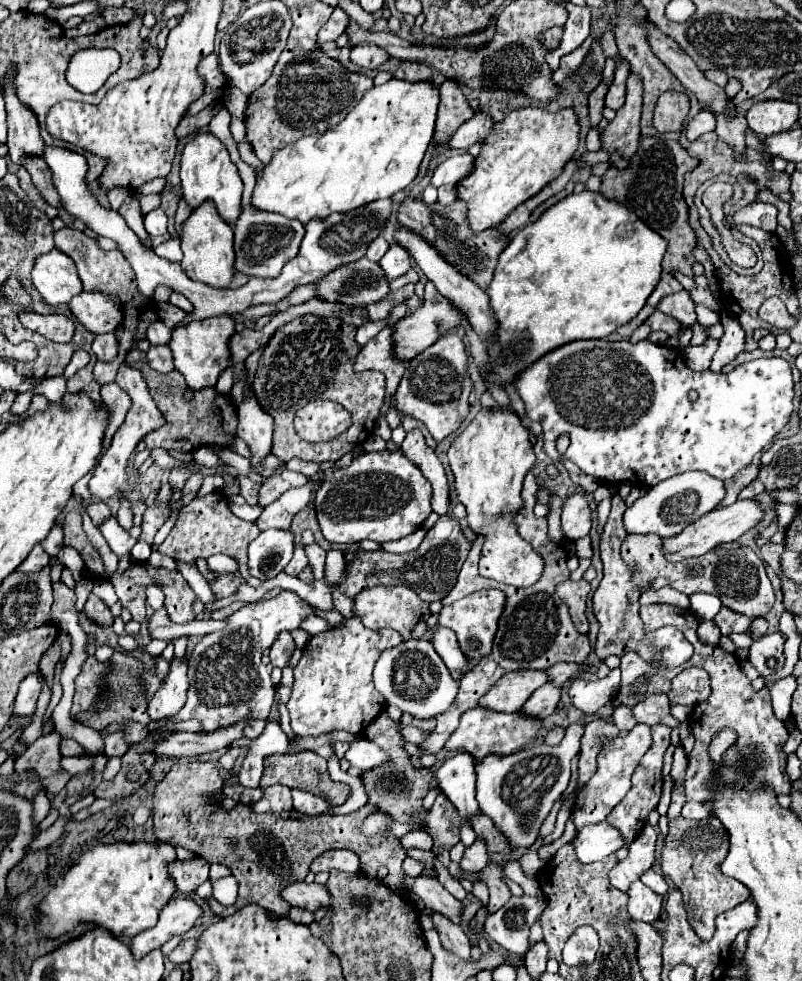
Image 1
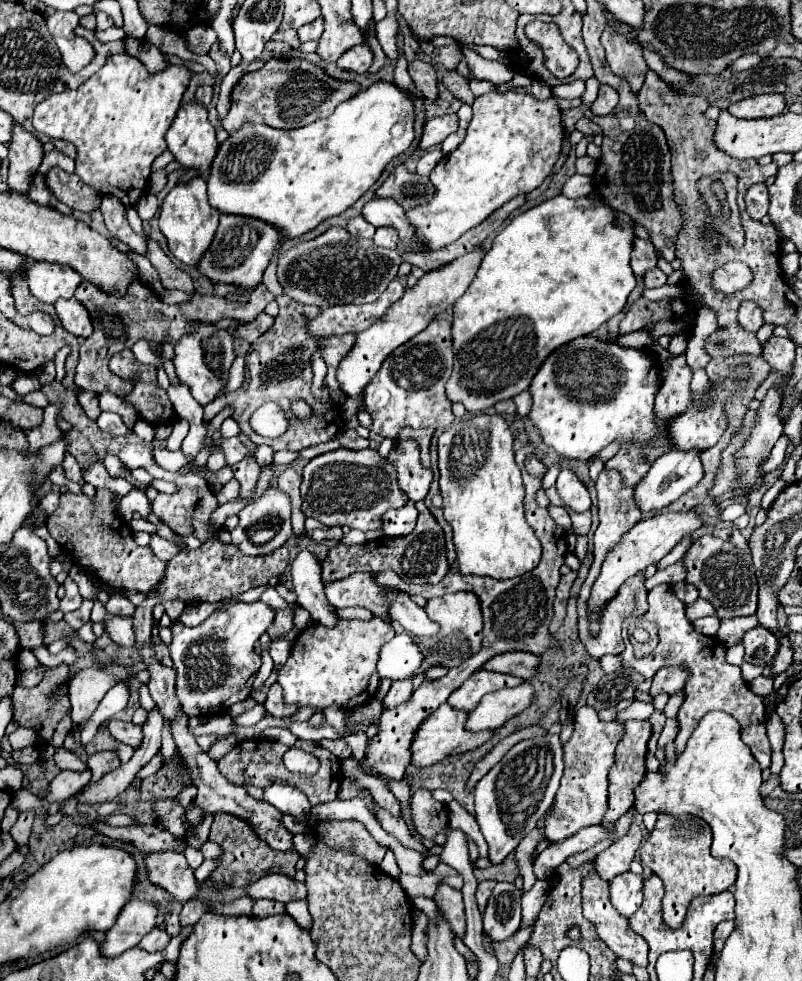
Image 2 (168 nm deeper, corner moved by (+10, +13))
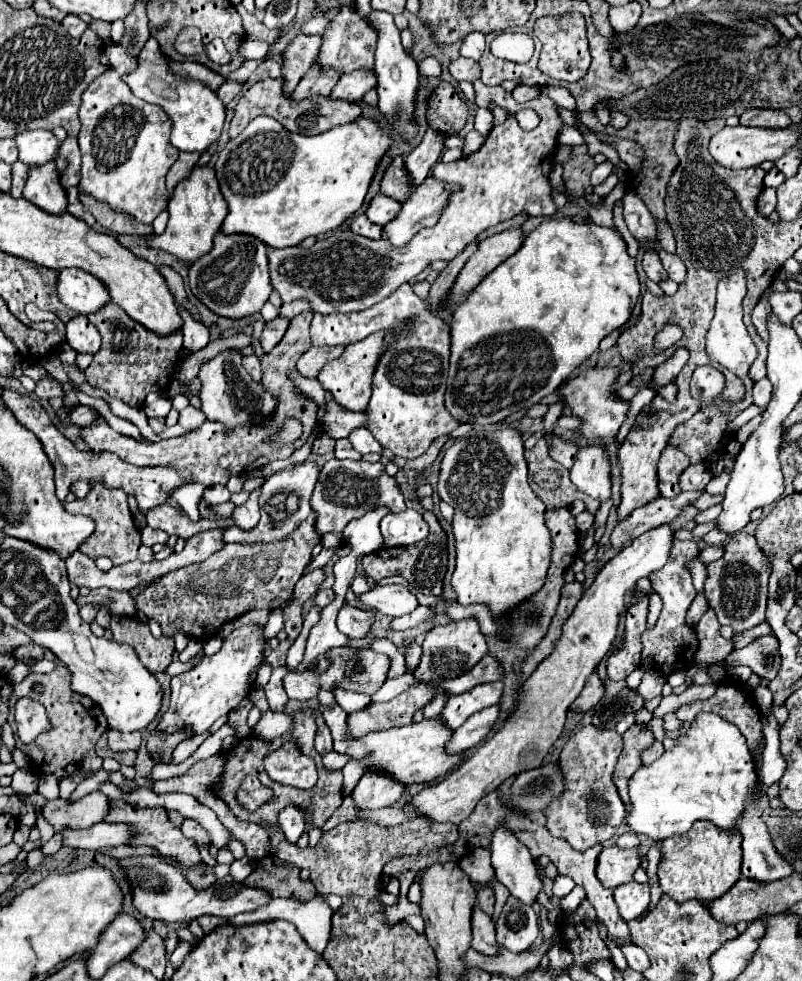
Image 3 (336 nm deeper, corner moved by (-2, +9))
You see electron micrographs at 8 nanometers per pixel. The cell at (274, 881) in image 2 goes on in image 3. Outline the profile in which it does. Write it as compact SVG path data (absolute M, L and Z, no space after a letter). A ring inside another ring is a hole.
M138 856L138 858L124 858L120 864L126 868L130 884L132 884L132 904L148 918L160 918L164 922L190 922L202 914L224 916L226 920L240 914L240 912L254 912L260 906L266 906L272 896L264 888L250 888L242 882L236 882L232 876L224 876L216 880L206 890L192 888L186 878L176 870L170 868L166 862L154 856Z

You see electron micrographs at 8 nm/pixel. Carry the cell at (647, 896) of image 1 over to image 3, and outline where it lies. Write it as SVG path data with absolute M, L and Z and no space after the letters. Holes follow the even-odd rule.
M628 882L614 890L614 900L626 922L638 918L650 906L650 886Z

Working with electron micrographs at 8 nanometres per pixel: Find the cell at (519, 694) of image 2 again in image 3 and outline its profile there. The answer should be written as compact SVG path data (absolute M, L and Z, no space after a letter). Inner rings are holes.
M488 706L476 714L472 714L472 718L468 722L464 722L464 726L454 730L454 736L448 744L448 752L458 754L458 752L470 750L478 742L486 740L486 736L494 728L498 716L500 716L500 706Z

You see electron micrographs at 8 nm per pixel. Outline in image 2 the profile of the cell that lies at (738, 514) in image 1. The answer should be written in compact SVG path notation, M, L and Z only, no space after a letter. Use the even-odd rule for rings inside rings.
M686 510L686 512L668 512L668 514L658 514L658 516L652 516L650 520L644 520L644 522L638 522L630 532L624 534L624 540L620 540L620 544L616 544L604 564L602 564L602 570L592 586L592 592L590 592L590 598L586 600L586 606L588 606L588 620L590 620L590 632L592 636L598 636L600 632L600 626L598 626L598 620L600 620L600 612L602 608L608 604L608 600L612 600L612 596L618 594L620 586L636 576L638 572L644 572L650 564L658 564L682 538L684 534L692 534L694 530L702 528L704 522L700 516L696 516L694 510Z

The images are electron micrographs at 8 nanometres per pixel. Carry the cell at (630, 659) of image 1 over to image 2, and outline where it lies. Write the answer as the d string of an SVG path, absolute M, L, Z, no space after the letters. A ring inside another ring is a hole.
M660 584L654 590L648 592L648 612L638 618L638 620L652 620L660 626L660 644L656 650L644 658L634 658L632 644L628 640L628 624L634 622L634 618L626 618L622 624L622 638L626 644L626 650L620 654L624 660L624 666L634 668L636 672L642 674L642 670L660 670L664 666L680 666L688 670L688 680L684 686L684 704L678 710L678 734L676 734L676 750L680 752L686 746L688 734L696 728L698 720L710 712L710 710L724 710L726 714L734 716L740 724L740 736L742 742L750 748L752 756L758 760L762 768L770 766L770 742L766 736L766 710L764 710L764 700L756 696L748 684L742 680L740 666L732 666L724 660L726 648L718 638L710 638L704 634L698 634L692 624L684 616L684 604L676 598L674 590L670 584Z

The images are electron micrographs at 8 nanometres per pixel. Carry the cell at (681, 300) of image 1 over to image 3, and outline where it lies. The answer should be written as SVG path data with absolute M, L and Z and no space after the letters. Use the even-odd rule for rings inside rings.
M646 252L646 254L644 254L642 266L644 266L646 276L648 276L650 280L654 280L654 282L662 282L662 280L668 278L668 272L664 270L658 254L654 254L654 252Z

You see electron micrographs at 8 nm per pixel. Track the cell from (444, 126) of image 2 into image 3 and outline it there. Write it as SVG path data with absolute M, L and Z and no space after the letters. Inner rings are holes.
M428 126L420 146L412 150L412 154L406 156L406 170L410 172L410 178L414 184L420 184L426 180L428 170L438 162L442 150L444 150L444 140L448 134L436 132L432 126Z

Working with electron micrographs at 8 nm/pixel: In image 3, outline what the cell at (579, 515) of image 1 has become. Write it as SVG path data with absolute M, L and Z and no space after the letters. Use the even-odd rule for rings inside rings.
M600 446L582 448L576 454L576 462L570 468L570 478L580 492L592 496L594 500L606 502L610 498L610 464Z

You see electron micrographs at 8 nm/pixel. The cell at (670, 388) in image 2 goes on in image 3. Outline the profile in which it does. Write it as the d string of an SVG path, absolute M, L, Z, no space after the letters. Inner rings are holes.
M666 446L662 450L660 460L658 460L658 490L660 490L660 496L674 498L676 494L680 494L678 476L686 466L688 466L688 456L680 448Z

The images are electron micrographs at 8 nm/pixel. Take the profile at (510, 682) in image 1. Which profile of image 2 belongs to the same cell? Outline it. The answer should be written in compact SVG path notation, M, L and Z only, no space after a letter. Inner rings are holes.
M480 670L474 672L456 692L450 694L448 704L456 710L462 712L470 712L472 708L476 708L476 704L480 702L480 698L488 692L500 690L500 688L512 688L522 684L520 678L508 676L508 674L498 674L498 672L488 672L488 670Z

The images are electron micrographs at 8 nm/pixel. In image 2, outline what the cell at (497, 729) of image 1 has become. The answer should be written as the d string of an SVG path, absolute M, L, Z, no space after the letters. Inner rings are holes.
M442 704L432 716L428 716L424 720L424 724L420 724L420 728L416 730L416 736L412 738L412 760L410 760L410 764L418 766L418 768L426 768L426 766L432 766L436 762L442 762L446 756L464 754L464 752L474 750L480 744L484 744L492 736L492 732L466 732L464 730L466 716L468 716L466 712L454 710L448 704Z

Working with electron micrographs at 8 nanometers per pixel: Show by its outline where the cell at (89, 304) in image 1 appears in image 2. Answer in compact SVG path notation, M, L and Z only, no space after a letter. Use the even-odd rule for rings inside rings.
M70 298L70 300L58 300L54 304L56 314L64 326L66 332L78 336L78 338L88 338L92 334L92 322L88 316L88 310L78 304L78 300Z

